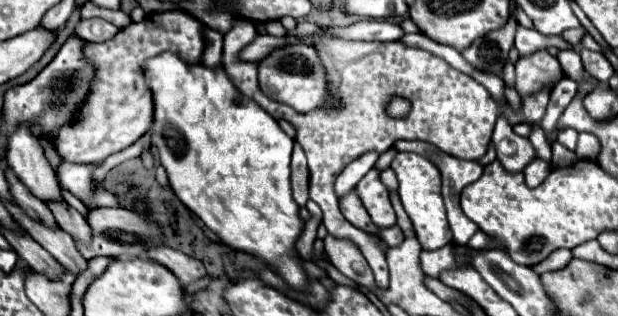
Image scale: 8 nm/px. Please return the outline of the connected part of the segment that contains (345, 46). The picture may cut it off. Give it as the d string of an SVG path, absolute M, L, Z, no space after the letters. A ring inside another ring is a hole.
M239 19L231 31L225 33L223 65L243 95L257 101L271 117L287 119L297 129L295 141L303 147L309 161L309 199L321 207L323 225L327 227L329 235L349 239L353 245L357 245L373 269L377 287L387 289L389 269L383 247L373 235L353 227L341 215L337 195L333 191L337 175L359 155L367 151L383 153L399 139L419 139L435 145L447 155L475 161L487 153L495 121L501 114L510 113L511 107L506 99L493 99L483 85L459 73L447 61L425 49L407 47L399 41L346 41L340 37L325 36L324 29L315 23L300 22L293 31L287 31L287 35L304 38L316 33L320 36L320 41L314 47L319 53L325 75L331 75L331 101L337 101L337 107L327 105L319 107L315 113L297 113L289 105L267 99L257 83L257 63L241 63L237 59L237 53L257 37L253 23L249 21ZM393 97L405 97L411 103L411 111L403 119L393 119L387 115L387 103Z

